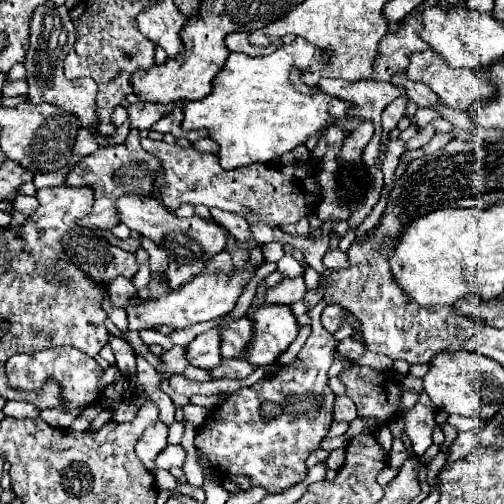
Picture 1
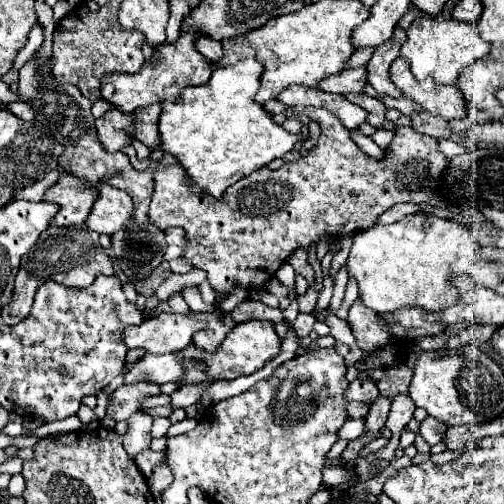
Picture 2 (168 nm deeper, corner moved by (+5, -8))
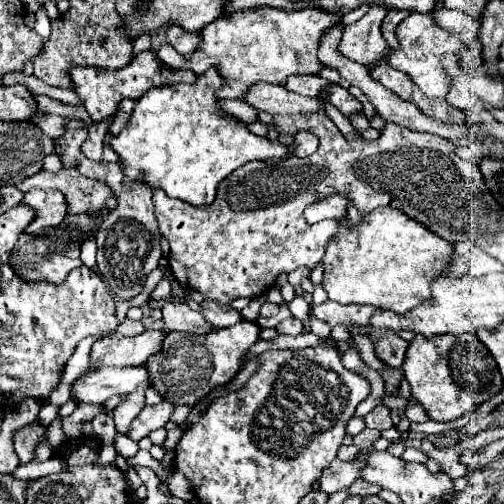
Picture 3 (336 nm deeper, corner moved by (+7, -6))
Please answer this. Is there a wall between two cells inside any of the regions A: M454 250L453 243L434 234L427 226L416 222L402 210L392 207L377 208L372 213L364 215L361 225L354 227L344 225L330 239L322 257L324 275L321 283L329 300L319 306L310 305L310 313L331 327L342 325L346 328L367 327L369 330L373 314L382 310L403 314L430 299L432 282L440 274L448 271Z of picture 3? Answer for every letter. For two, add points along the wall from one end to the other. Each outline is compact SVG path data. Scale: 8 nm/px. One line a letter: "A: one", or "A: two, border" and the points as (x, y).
A: two, border (329, 300), (343, 304), (375, 305), (382, 309)

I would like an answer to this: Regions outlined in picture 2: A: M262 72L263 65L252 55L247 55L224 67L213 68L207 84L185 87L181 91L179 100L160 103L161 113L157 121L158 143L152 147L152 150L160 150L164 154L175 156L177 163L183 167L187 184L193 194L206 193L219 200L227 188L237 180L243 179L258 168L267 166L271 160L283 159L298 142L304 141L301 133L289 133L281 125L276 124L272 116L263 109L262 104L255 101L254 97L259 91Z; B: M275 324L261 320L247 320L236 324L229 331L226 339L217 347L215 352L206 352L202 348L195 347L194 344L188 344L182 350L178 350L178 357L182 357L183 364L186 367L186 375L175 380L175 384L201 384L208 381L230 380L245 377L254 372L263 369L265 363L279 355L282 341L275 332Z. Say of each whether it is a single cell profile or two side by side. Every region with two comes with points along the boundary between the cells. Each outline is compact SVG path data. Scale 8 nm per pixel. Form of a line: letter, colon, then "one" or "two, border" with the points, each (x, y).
A: one
B: one

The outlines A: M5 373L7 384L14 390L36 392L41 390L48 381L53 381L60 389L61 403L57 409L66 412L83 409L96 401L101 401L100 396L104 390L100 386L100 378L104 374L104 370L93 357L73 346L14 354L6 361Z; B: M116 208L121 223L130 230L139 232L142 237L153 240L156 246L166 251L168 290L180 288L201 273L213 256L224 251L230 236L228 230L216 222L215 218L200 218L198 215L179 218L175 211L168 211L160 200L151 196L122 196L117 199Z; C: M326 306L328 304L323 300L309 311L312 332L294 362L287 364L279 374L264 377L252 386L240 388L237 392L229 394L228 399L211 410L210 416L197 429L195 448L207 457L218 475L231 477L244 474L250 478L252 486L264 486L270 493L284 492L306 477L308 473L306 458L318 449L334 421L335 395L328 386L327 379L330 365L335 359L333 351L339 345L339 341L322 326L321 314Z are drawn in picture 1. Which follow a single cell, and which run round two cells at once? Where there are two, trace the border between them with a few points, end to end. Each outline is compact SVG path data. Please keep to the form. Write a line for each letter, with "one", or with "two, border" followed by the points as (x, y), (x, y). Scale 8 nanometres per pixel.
A: one
B: one
C: one

